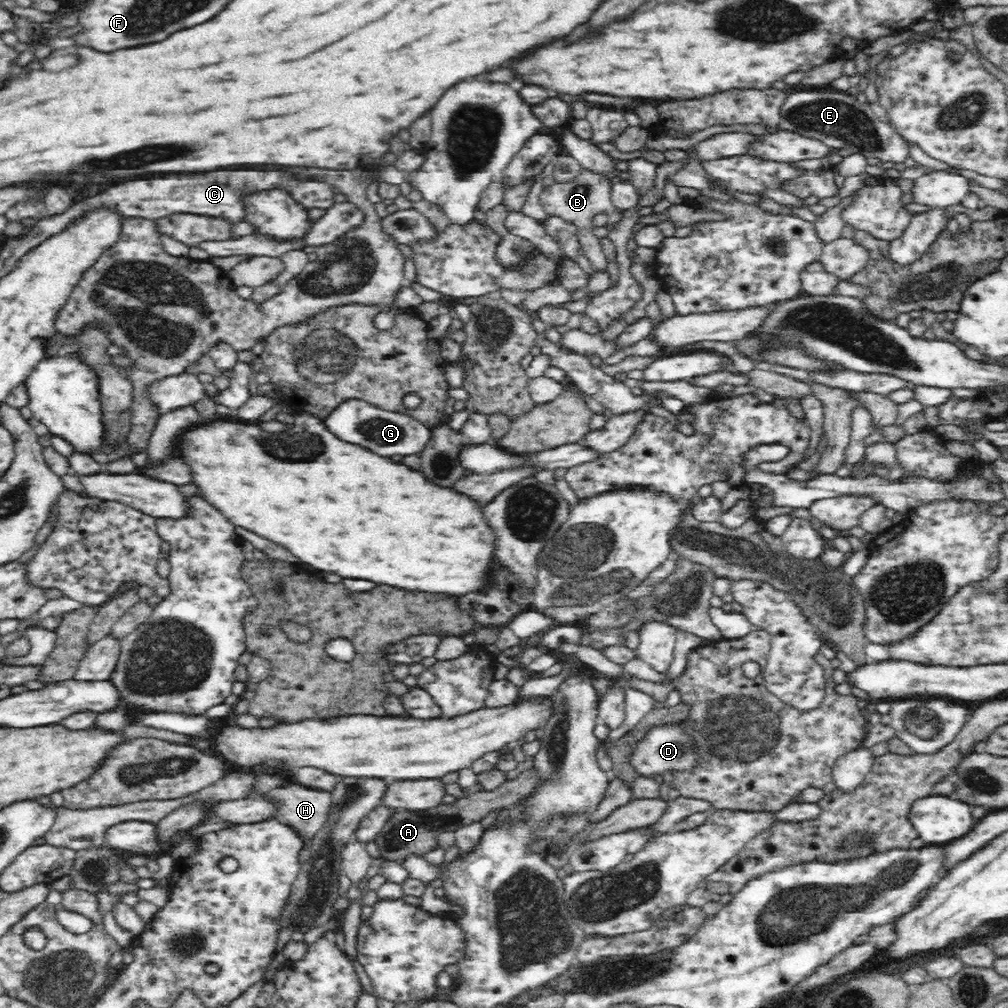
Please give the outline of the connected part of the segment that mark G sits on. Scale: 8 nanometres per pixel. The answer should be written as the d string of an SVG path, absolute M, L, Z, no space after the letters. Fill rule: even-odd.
M348 399L342 402L329 414L325 424L330 428L330 432L340 436L342 440L370 448L380 456L419 454L431 439L431 428L422 425L418 420L399 412L378 408L360 399Z

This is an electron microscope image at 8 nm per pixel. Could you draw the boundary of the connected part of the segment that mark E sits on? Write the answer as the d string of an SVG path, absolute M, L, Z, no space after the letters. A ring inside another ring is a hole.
M811 89L798 91L783 100L779 110L778 129L820 140L830 148L847 148L852 153L864 153L880 161L902 163L910 157L912 147L889 123L876 117L870 103L862 103L855 95L833 89Z

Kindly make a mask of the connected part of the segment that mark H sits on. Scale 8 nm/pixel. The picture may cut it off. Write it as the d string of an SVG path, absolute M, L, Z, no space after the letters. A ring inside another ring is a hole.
M290 784L272 790L272 799L279 806L275 818L291 827L298 837L313 840L324 826L328 808L332 804L331 792Z

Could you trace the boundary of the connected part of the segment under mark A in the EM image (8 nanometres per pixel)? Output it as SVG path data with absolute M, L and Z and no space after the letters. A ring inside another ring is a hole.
M534 770L516 773L508 778L505 784L494 791L479 791L457 799L453 804L442 804L430 810L398 810L384 830L376 836L374 843L381 851L381 857L401 862L408 853L424 856L439 846L438 836L442 832L455 831L474 822L480 822L490 811L516 806L524 796L534 792L538 784L538 775Z

